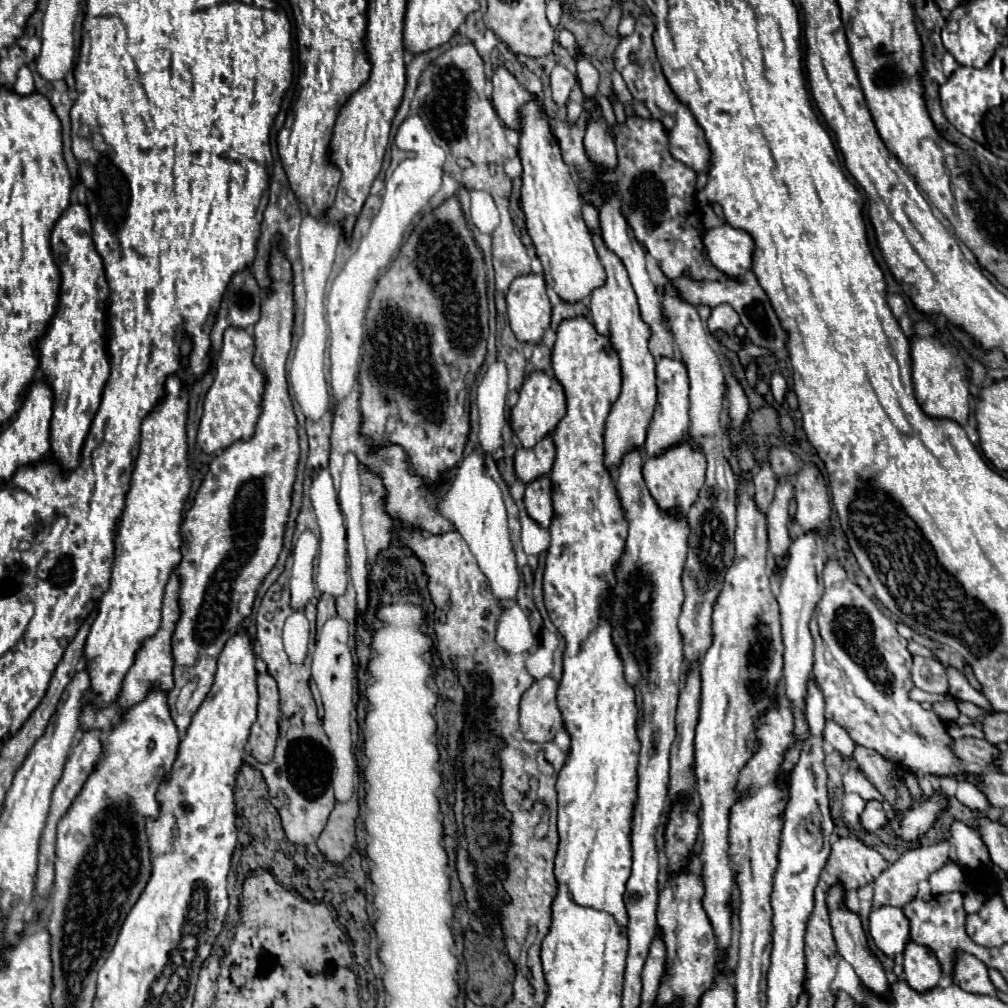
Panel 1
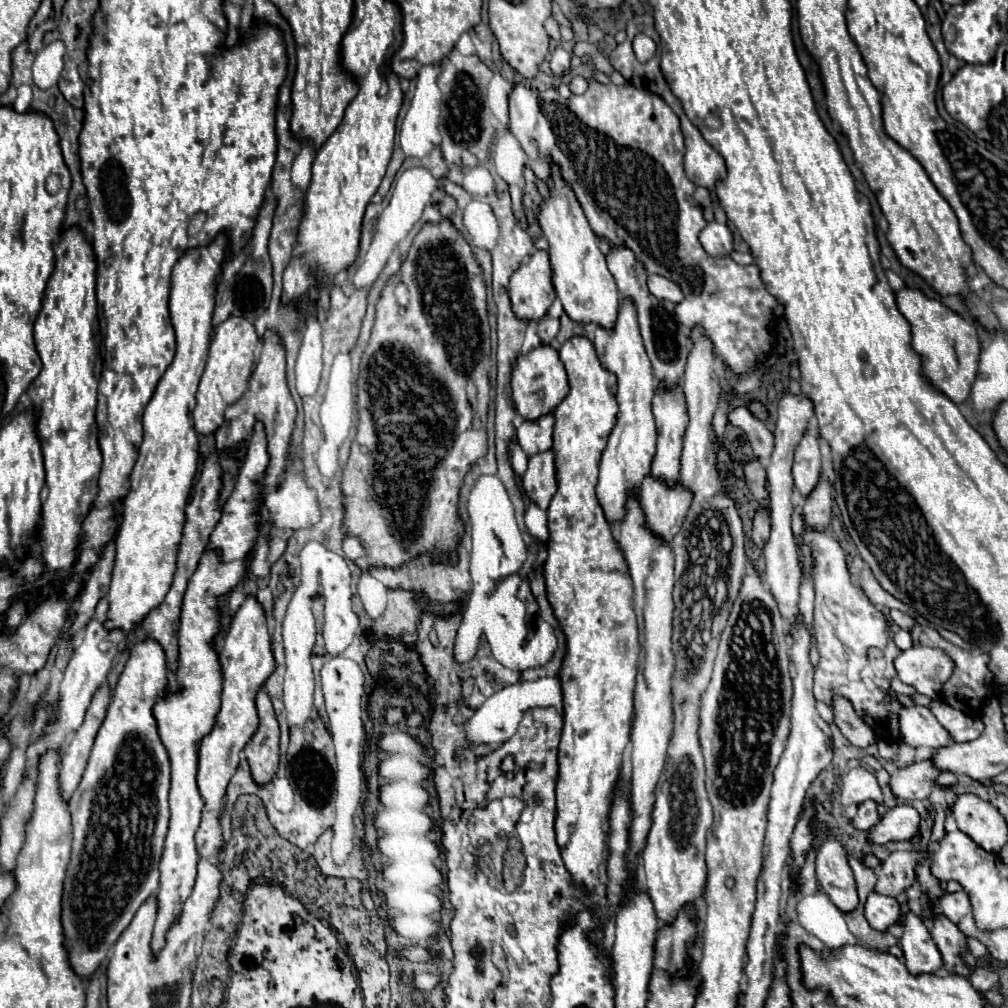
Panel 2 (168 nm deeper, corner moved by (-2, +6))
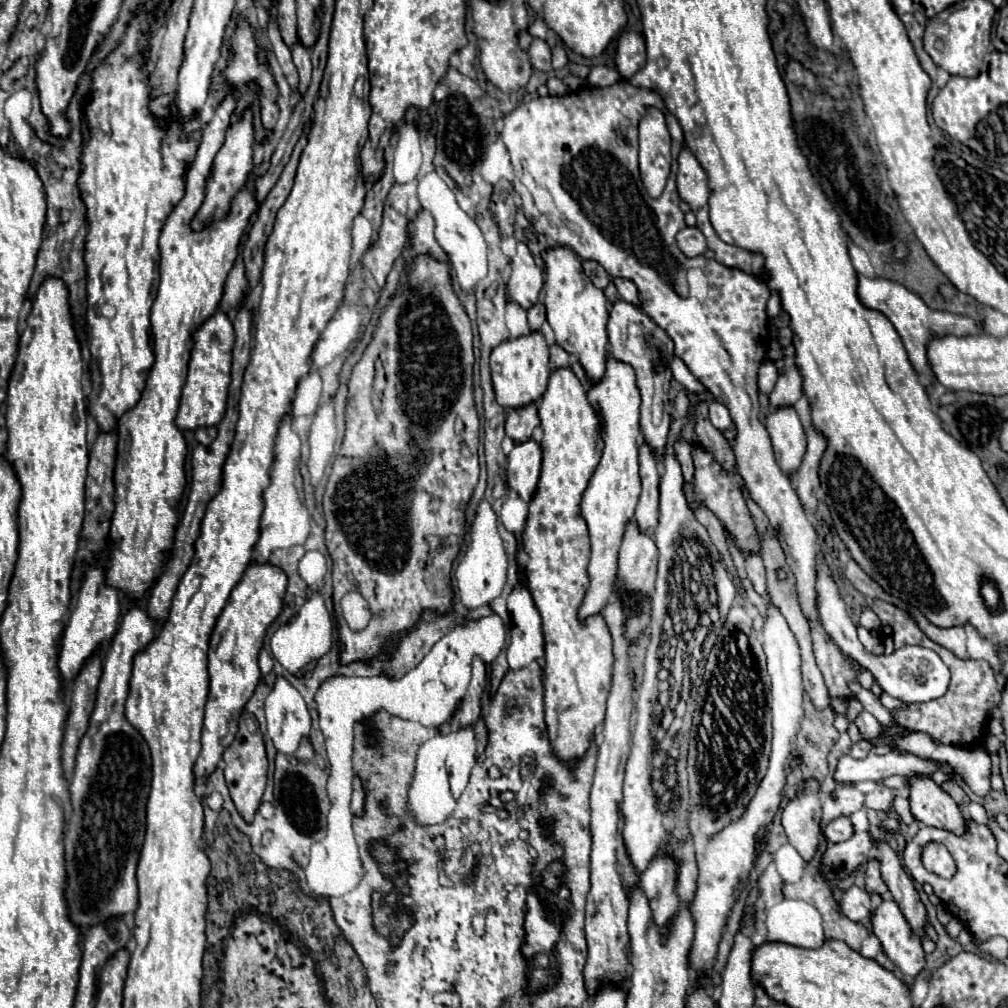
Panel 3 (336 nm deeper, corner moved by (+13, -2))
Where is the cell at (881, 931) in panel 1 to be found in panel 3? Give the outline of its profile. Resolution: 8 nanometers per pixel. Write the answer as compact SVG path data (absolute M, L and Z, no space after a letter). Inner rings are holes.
M851 886L843 892L841 898L841 914L853 922L861 922L871 914L871 900L869 894L857 886Z

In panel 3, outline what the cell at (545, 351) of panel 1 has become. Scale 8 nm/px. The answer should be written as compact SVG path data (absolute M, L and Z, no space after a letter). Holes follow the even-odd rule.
M543 302L533 304L527 310L527 314L529 314L529 326L531 326L531 330L539 330L541 324L545 322L545 306L543 306Z

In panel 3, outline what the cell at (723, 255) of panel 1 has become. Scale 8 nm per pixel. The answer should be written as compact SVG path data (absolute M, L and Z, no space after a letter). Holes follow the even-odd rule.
M685 226L685 228L675 236L675 240L677 240L679 250L681 250L685 256L689 256L689 258L701 256L701 254L705 254L705 250L707 250L705 236L701 234L699 228L689 228L689 226Z

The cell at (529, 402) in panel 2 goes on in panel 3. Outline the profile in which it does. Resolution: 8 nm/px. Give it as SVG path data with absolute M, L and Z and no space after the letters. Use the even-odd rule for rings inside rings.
M539 330L527 336L505 340L491 352L491 376L495 396L497 402L505 408L519 408L529 402L537 402L547 388L549 374L549 346Z

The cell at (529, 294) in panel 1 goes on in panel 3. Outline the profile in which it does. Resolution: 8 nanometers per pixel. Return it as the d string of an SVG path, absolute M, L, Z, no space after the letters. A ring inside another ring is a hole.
M517 242L517 254L511 260L511 276L507 282L509 300L517 302L525 310L537 302L543 288L543 272L535 264L525 242Z

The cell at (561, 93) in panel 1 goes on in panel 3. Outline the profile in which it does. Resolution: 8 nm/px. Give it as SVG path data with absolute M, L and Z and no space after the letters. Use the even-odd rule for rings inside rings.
M533 38L527 54L529 54L529 60L531 60L533 68L551 74L551 50L549 50L549 46L547 46L545 40Z

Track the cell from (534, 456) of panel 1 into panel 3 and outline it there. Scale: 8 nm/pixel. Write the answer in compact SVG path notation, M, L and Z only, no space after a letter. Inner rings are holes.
M531 402L527 406L509 410L509 416L507 416L507 422L505 422L505 430L517 444L529 440L531 434L533 434L533 428L537 428L537 426L539 426L537 402Z

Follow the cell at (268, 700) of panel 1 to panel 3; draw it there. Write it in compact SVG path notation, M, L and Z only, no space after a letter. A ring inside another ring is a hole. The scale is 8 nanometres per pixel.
M245 716L239 722L239 730L235 734L233 744L223 752L223 760L225 760L225 782L233 798L233 804L245 822L253 822L253 816L261 806L261 798L267 786L267 754L261 732L251 728Z

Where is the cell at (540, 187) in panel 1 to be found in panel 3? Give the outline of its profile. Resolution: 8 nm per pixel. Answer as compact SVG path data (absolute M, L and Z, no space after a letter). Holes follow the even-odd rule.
M551 248L545 258L545 308L547 322L555 332L555 342L569 354L577 356L587 380L597 384L605 374L607 362L607 298L585 276L581 262L567 248Z

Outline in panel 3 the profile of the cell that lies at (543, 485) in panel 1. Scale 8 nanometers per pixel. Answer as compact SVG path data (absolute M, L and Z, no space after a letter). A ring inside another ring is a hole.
M529 438L515 448L507 456L507 484L513 492L517 492L525 502L529 502L535 494L541 472L541 446L535 438Z

